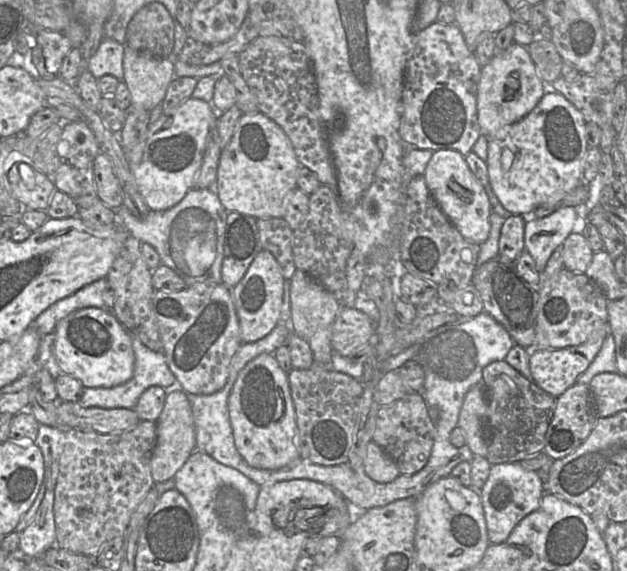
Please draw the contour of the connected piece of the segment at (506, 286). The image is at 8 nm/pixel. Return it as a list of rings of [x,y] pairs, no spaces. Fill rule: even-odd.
[[[496,256],[477,266],[472,277],[472,284],[480,294],[483,311],[507,330],[516,345],[532,350],[537,325],[539,288],[532,287],[519,274],[515,261]]]

